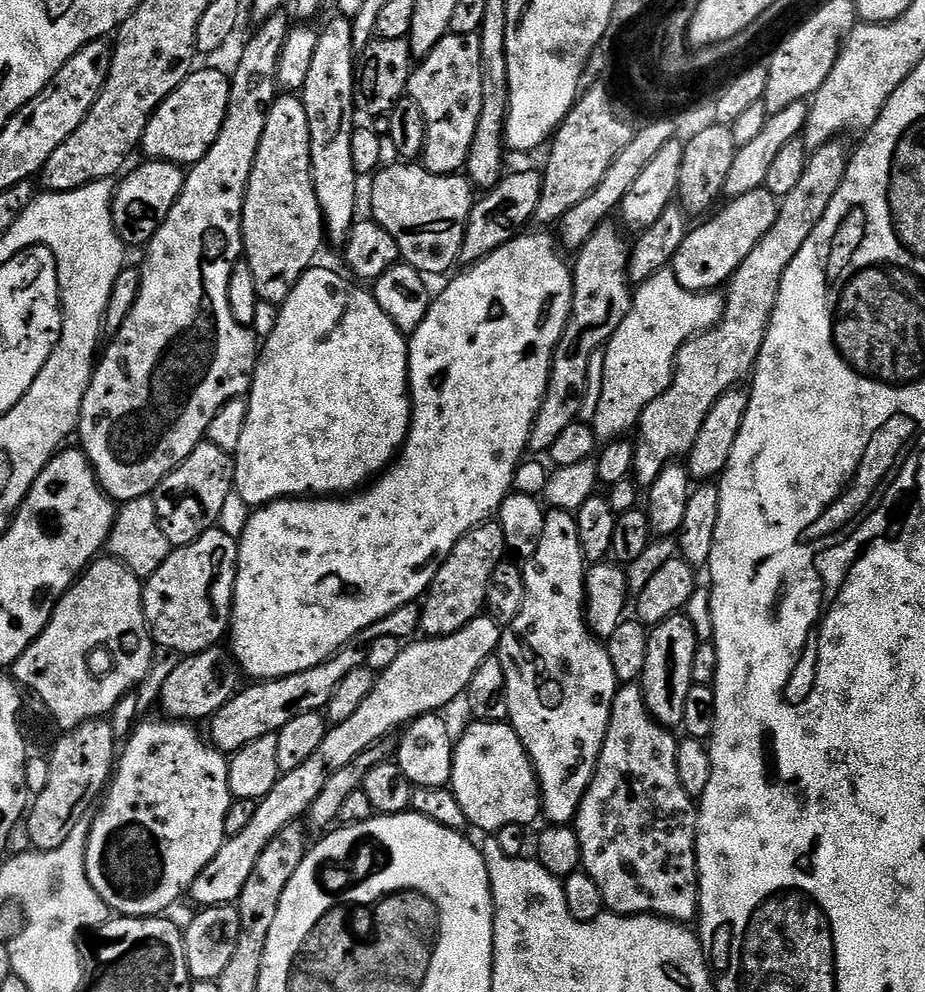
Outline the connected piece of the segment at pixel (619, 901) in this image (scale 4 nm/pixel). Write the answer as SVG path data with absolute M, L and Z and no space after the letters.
M639 683L620 684L617 687L610 714L610 726L606 730L606 738L602 742L602 750L592 775L592 781L582 798L579 810L576 812L574 827L580 843L580 862L583 871L587 872L589 878L594 882L594 886L598 886L604 899L604 908L618 916L650 915L662 916L666 920L677 922L692 922L697 919L700 910L700 889L696 879L696 817L698 808L693 797L686 794L686 790L678 778L678 762L676 761L678 740L677 737L672 736L675 735L669 729L663 728L650 714L644 701L644 689Z

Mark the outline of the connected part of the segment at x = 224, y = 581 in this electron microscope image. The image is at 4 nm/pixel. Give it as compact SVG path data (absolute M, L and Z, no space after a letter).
M215 526L188 545L173 547L152 576L143 581L144 622L161 649L192 656L217 647L219 640L229 635L237 562L238 540Z

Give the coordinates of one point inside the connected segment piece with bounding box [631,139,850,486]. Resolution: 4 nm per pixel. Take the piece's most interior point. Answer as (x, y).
(707, 365)

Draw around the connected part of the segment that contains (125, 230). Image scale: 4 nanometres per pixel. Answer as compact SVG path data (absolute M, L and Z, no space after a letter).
M145 159L115 189L112 198L112 221L118 238L126 246L140 244L146 246L154 234L166 222L170 210L175 206L176 199L184 185L185 169L169 160Z

